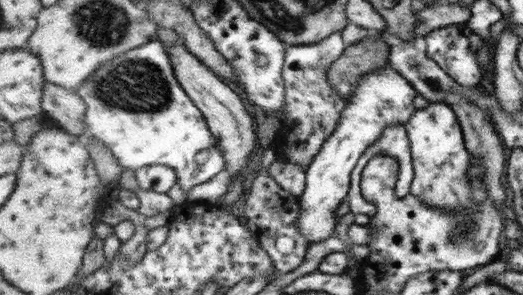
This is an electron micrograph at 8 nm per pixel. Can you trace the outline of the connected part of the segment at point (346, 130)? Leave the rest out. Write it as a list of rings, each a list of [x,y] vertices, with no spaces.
[[[390,64],[368,73],[356,84],[356,91],[349,98],[349,107],[342,113],[341,124],[307,170],[306,190],[300,195],[301,211],[297,226],[310,244],[318,244],[334,236],[336,210],[349,197],[354,167],[364,151],[385,135],[386,128],[394,128],[396,124],[406,126],[413,119],[418,112],[417,105],[414,104],[418,96],[420,94],[412,83]]]

